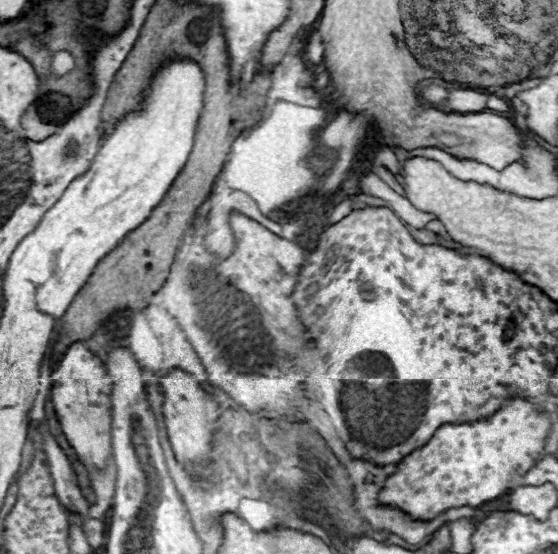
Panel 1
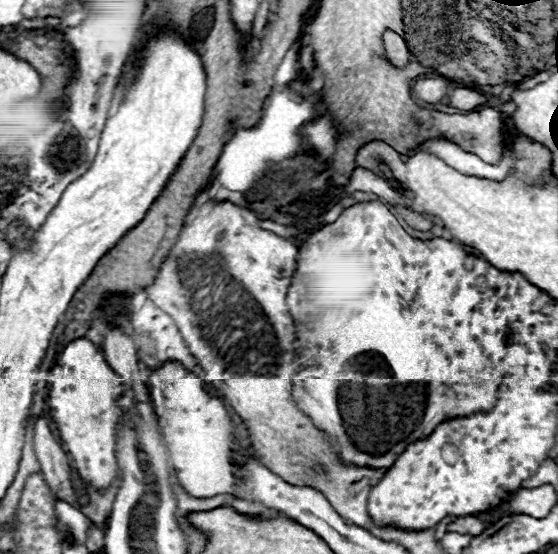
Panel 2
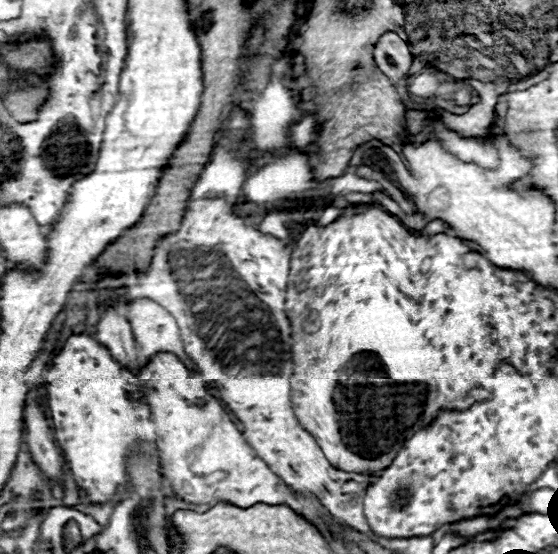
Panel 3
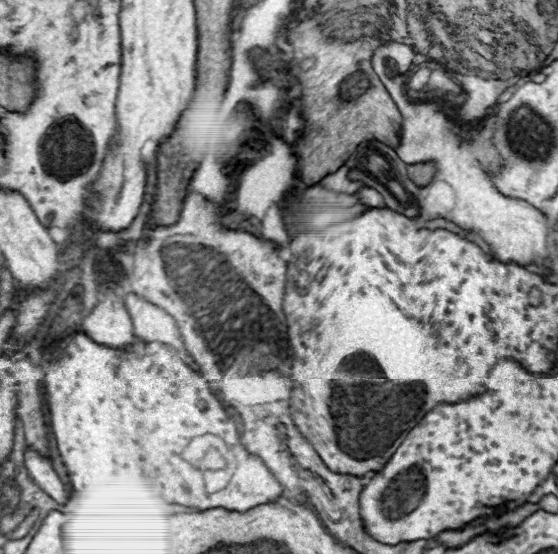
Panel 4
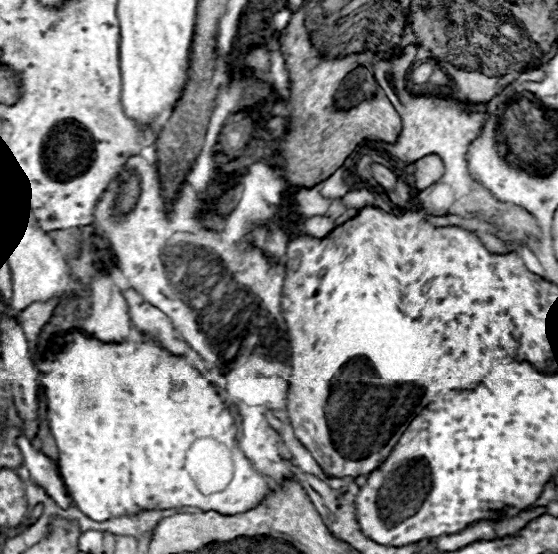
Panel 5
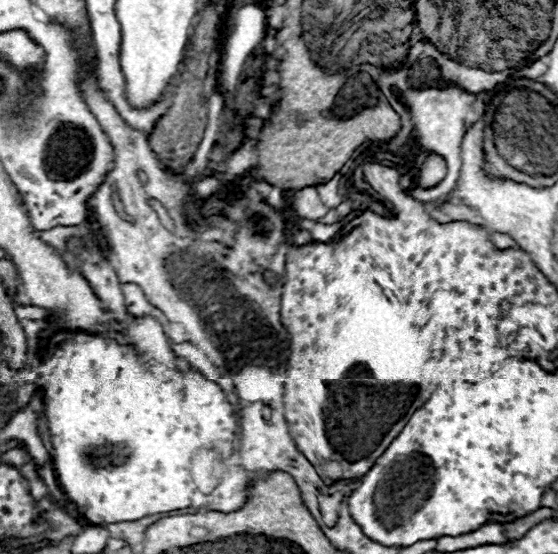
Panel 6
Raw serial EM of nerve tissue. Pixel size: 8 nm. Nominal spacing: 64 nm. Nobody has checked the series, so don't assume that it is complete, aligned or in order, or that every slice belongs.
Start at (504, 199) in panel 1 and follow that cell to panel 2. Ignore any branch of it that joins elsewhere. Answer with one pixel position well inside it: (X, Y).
(517, 227)

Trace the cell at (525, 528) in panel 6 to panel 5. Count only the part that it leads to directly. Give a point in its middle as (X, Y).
(510, 527)

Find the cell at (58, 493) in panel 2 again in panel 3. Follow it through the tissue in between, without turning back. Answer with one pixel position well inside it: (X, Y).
(40, 439)

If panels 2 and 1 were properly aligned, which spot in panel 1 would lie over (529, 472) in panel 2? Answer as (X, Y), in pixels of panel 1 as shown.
(529, 472)

